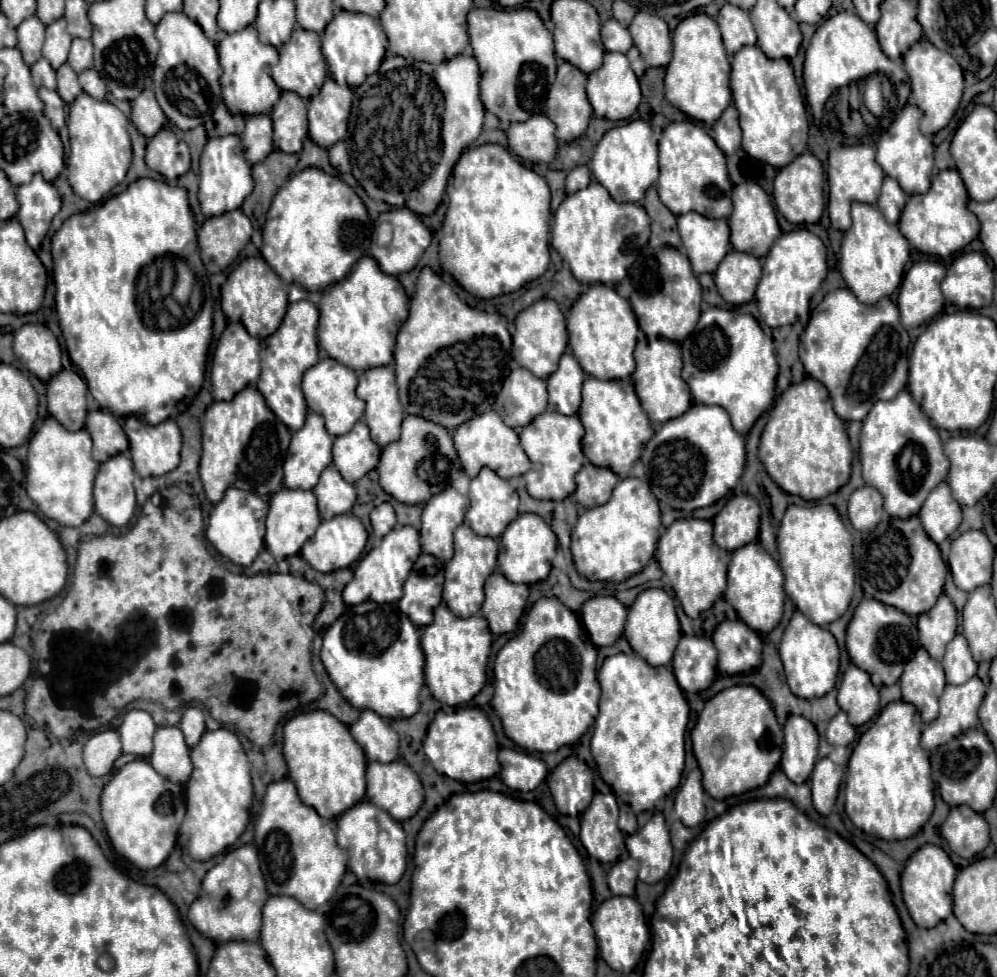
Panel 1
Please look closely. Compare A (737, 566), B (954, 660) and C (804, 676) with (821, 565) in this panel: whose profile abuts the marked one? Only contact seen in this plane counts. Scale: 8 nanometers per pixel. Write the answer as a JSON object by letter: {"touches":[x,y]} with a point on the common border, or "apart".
{"A":{"touches":[783,577]},"B":"apart","C":{"touches":[807,617]}}

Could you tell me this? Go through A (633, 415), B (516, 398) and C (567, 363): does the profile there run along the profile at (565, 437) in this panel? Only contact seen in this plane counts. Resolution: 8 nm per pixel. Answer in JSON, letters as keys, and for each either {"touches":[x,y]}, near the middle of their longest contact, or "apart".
{"A":{"touches":[582,437]},"B":{"touches":[532,420]},"C":{"touches":[562,413]}}

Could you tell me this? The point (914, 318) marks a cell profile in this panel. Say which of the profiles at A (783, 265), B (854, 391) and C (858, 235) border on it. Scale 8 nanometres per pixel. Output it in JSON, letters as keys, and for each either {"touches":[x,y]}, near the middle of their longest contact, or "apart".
{"A":"apart","B":{"touches":[899,315]},"C":{"touches":[903,277]}}

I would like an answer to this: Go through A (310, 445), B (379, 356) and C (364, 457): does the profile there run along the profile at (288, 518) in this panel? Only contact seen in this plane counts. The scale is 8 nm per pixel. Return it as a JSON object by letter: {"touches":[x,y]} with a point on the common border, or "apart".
{"A":{"touches":[296,488]},"B":"apart","C":"apart"}

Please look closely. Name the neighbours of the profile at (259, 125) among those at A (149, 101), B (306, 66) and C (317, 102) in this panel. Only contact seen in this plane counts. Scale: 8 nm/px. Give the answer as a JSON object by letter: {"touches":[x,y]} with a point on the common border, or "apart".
{"A":"apart","B":"apart","C":"apart"}

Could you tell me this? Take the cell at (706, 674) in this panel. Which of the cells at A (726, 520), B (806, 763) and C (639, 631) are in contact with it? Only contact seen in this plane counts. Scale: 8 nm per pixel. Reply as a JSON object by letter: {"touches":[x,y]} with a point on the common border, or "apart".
{"A":"apart","B":"apart","C":{"touches":[675,650]}}

